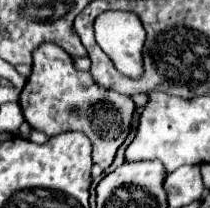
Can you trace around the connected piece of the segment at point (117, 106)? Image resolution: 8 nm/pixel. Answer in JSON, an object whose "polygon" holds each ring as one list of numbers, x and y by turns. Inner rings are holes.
{"polygon":[[41,45,37,51,33,51,33,71,21,91,19,105,29,125,49,137,61,131,85,133,93,143,93,163,97,163,101,169,107,169,113,163,119,145,129,133,135,109,131,97,105,91,93,83,87,71,75,71,71,57,57,45],[73,107,79,111,77,115,71,113]]}

